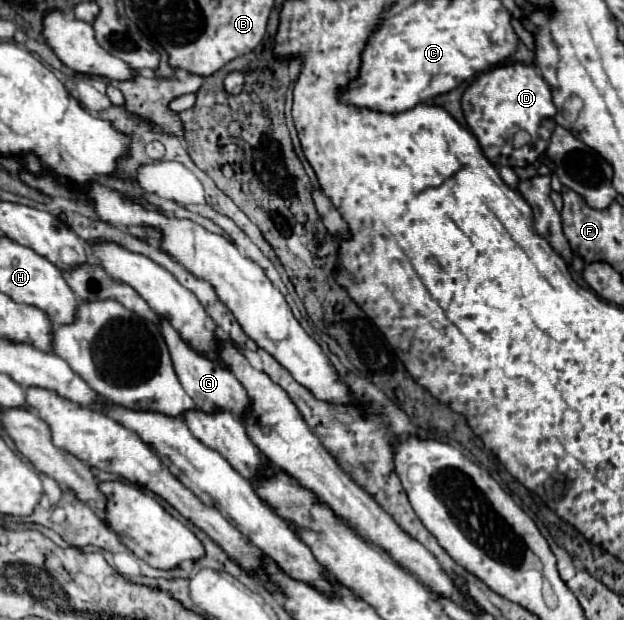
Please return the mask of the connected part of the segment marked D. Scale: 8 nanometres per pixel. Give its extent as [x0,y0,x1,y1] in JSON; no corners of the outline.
[461,64,557,168]

